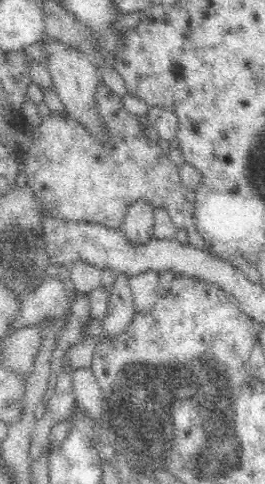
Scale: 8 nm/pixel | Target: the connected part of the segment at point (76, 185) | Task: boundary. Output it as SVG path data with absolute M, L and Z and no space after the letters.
M99 78L94 97L96 110L104 122L104 134L101 137L93 135L85 125L70 118L69 114L50 114L43 117L42 122L35 125L33 142L29 152L22 154L25 158L25 170L22 183L29 185L34 195L46 210L58 214L66 220L87 221L105 226L110 230L123 228L123 221L131 203L149 201L153 210L163 209L173 221L176 230L187 233L188 245L192 248L210 253L211 247L205 243L203 235L197 231L195 224L195 194L183 186L180 178L180 167L169 160L165 145L157 145L144 134L144 127L136 116L130 114L124 107L122 98L109 89Z

